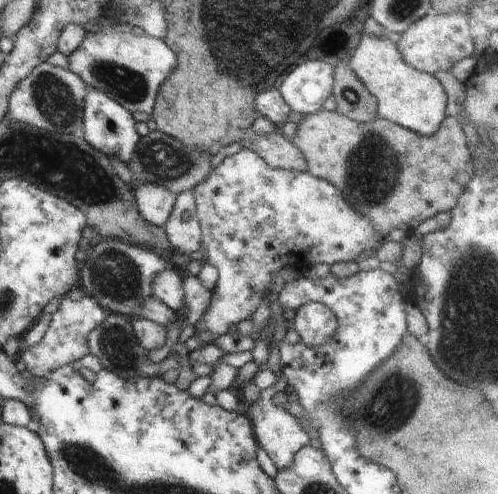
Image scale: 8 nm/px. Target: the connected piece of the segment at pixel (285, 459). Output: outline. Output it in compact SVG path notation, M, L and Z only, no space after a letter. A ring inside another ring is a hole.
M275 387L259 390L256 402L251 404L250 416L252 416L253 431L258 445L264 448L279 471L288 468L293 463L294 455L298 450L310 445L310 437L294 415L273 401L276 393Z

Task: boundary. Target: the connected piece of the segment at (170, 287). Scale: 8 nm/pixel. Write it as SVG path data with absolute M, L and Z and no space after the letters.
M175 267L162 271L154 281L153 296L171 308L177 315L186 312L183 273Z

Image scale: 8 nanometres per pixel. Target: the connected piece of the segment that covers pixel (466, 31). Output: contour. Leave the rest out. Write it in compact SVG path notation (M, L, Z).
M462 11L455 13L431 12L420 20L413 22L404 32L397 43L406 64L419 71L434 75L440 70L450 70L453 64L466 57L472 57L475 44L472 40L469 16Z

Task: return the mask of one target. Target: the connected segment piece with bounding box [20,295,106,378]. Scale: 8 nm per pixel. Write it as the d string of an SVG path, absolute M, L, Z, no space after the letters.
M68 295L60 300L59 307L52 313L48 329L40 343L36 346L25 348L20 360L26 362L28 369L34 377L47 375L49 372L71 365L89 353L88 335L106 318L106 310L103 309L92 297L84 296L81 300L71 300Z

